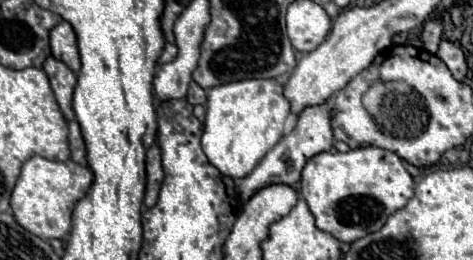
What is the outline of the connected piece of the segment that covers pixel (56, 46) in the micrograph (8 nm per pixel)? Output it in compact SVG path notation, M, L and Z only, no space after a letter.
M60 22L50 30L52 56L64 62L72 72L80 70L80 54L76 46L76 34L68 22Z

